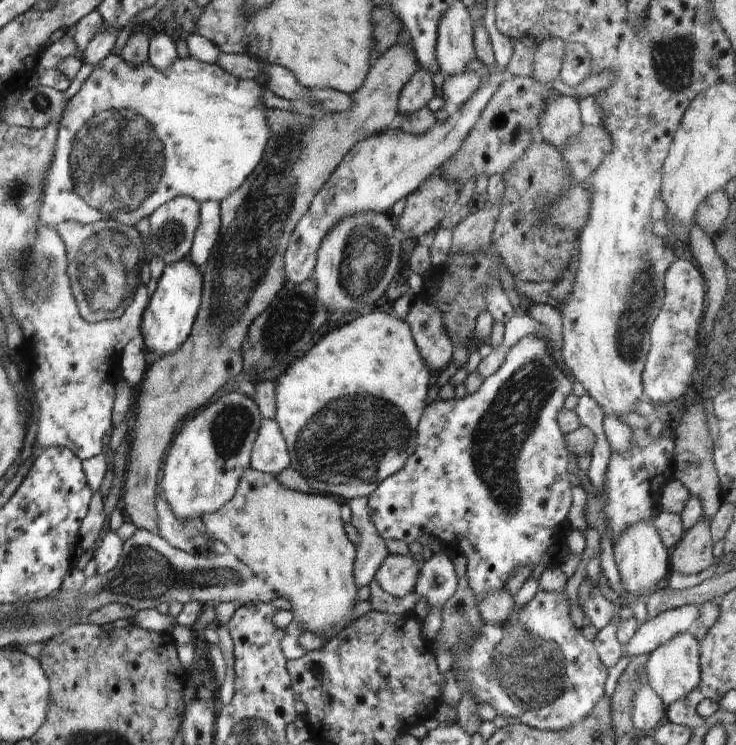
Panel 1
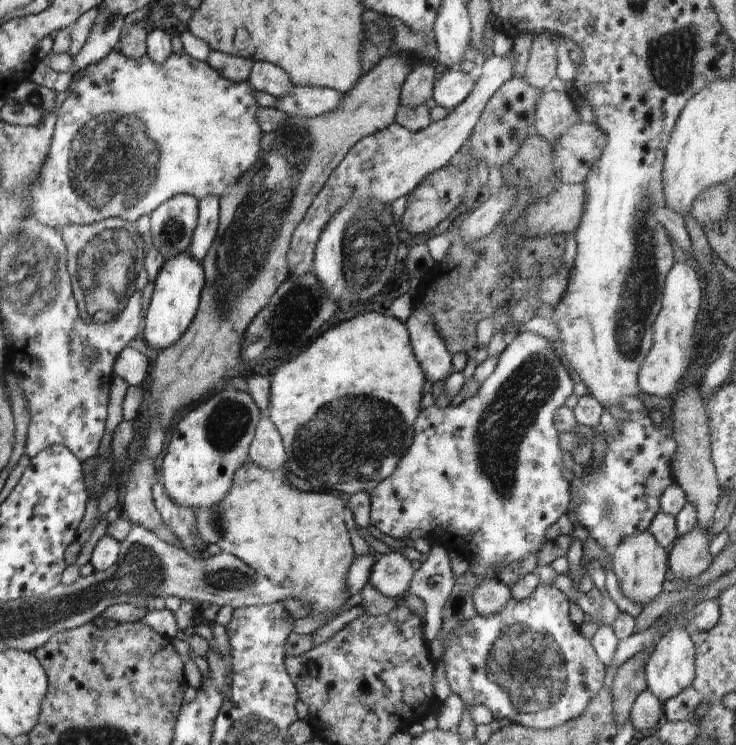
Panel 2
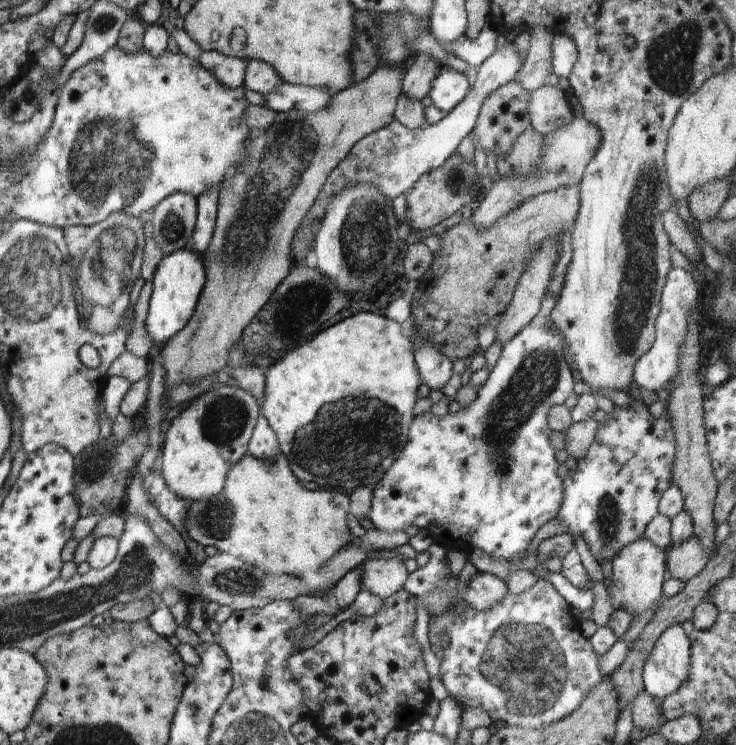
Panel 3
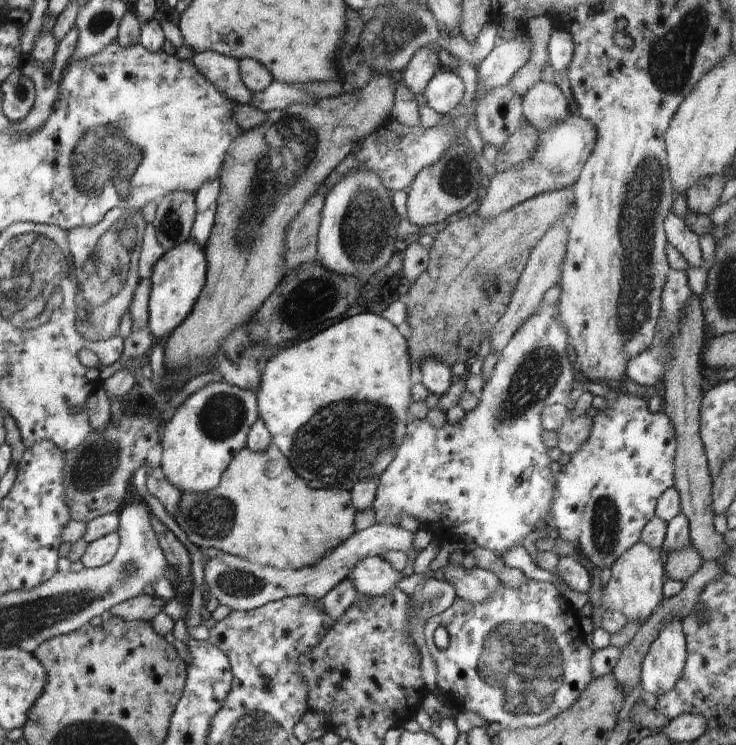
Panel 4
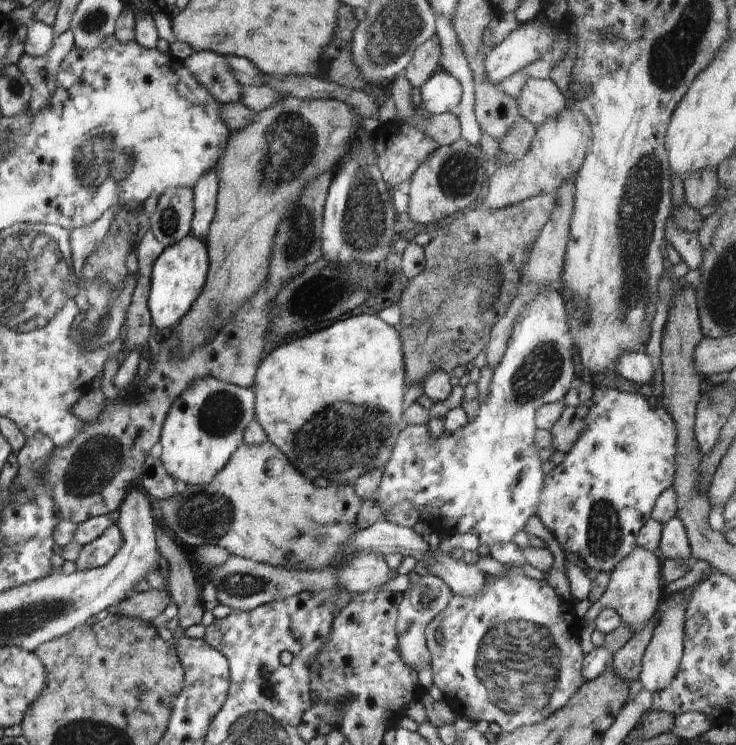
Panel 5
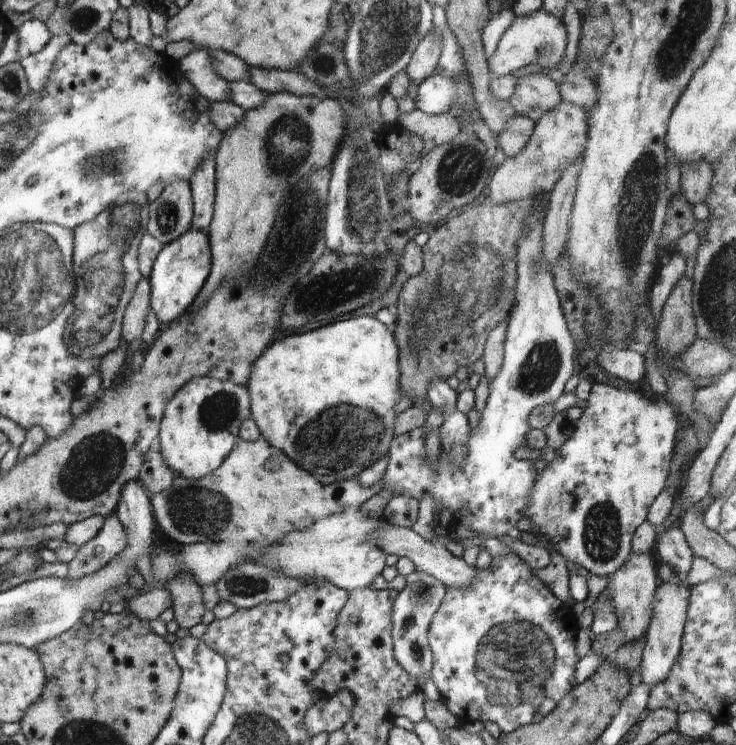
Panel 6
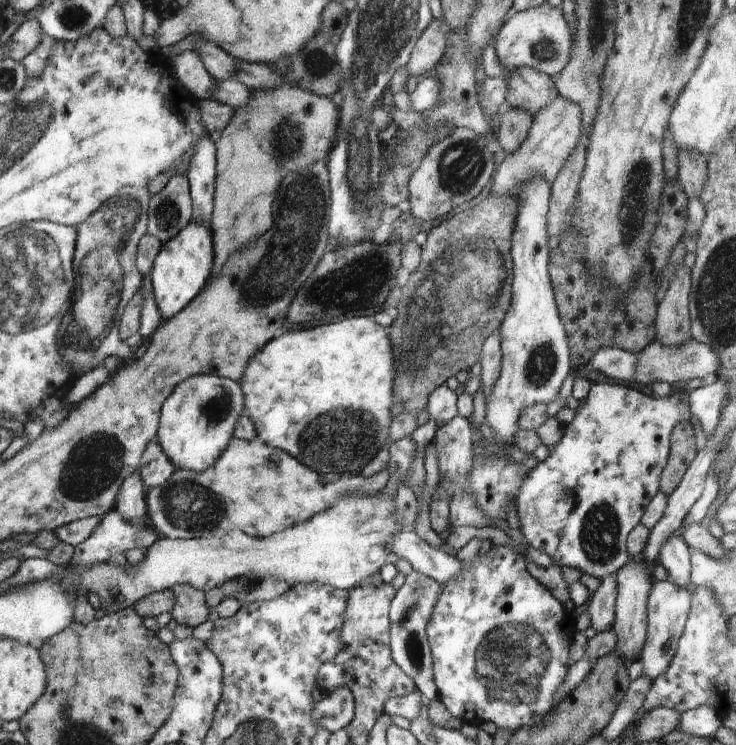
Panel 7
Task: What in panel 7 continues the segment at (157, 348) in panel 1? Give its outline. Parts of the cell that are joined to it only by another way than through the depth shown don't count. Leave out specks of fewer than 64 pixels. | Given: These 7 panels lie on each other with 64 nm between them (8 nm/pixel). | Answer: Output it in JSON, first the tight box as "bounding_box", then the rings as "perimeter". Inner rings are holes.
{"bounding_box":[150,222,214,319],"perimeter":[[[197,222],[188,223],[171,241],[165,242],[153,262],[150,278],[156,306],[165,319],[171,319],[205,287],[212,276],[214,251],[212,232]]]}

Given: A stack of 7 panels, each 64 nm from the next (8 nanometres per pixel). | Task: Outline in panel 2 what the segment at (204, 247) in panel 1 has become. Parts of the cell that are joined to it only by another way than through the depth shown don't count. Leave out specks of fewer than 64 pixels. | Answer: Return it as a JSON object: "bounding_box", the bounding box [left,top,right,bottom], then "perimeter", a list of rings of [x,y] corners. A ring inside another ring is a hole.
{"bounding_box":[188,196,219,263],"perimeter":[[[208,196],[199,201],[198,222],[192,236],[188,253],[192,258],[201,263],[212,242],[216,240],[219,226],[219,198]]]}

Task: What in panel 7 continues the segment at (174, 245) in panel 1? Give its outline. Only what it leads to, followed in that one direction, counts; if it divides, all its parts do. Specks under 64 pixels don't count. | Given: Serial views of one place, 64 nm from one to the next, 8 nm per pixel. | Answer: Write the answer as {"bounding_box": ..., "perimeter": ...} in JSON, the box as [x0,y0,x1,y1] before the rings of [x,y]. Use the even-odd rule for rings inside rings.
{"bounding_box":[147,173,193,243],"perimeter":[[[184,173],[171,177],[160,192],[152,195],[147,216],[147,233],[156,237],[161,243],[171,241],[188,223],[192,222],[193,204],[189,182]]]}

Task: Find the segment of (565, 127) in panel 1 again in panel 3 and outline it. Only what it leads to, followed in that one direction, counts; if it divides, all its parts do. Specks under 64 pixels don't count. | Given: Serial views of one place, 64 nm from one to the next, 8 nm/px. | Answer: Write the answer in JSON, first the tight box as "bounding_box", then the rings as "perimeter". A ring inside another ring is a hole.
{"bounding_box":[527,82,574,136],"perimeter":[[[548,82],[530,93],[527,111],[531,120],[530,128],[542,136],[554,133],[574,118],[564,91]]]}

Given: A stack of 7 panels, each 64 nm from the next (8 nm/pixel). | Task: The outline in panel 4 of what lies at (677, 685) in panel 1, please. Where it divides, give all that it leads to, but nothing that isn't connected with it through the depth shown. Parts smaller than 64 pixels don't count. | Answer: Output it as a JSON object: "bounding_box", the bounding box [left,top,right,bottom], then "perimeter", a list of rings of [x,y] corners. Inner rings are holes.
{"bounding_box":[641,619,687,696],"perimeter":[[[678,619],[662,625],[641,666],[643,692],[662,696],[680,680],[687,657],[683,624]]]}

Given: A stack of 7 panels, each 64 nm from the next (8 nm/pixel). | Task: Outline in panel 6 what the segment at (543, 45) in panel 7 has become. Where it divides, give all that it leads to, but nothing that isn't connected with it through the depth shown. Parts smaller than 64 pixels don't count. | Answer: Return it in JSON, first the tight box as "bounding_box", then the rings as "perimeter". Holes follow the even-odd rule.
{"bounding_box":[488,6,566,78],"perimeter":[[[543,6],[530,14],[515,16],[502,34],[495,53],[488,62],[490,78],[507,75],[530,64],[539,64],[548,74],[548,71],[557,68],[564,58],[566,43],[566,27],[562,18],[550,14]]]}

